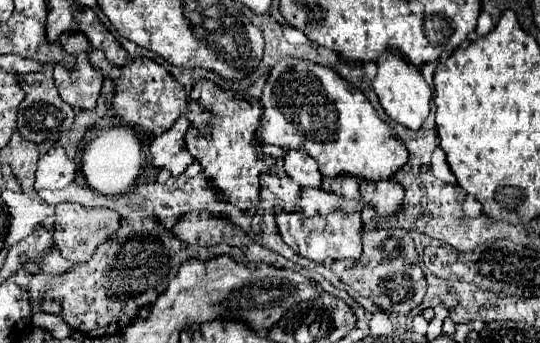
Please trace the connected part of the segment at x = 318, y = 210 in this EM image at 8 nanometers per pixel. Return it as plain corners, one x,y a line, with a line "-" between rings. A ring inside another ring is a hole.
304,188
300,194
300,204
298,204
298,212
306,214
306,216
326,216
334,210
342,210
342,212
362,212
366,208
366,202
362,198
354,198
354,202
350,202
350,198
338,198
338,194
330,194
330,190
322,190
322,188

